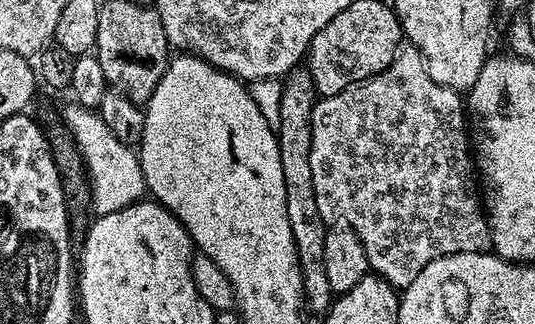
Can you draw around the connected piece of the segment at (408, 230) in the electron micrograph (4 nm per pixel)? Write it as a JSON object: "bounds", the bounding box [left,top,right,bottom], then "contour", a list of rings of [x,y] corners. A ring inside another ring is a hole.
{"bounds":[309,44,492,292],"contour":[[[407,44],[399,55],[379,74],[347,86],[328,98],[320,97],[313,108],[311,118],[311,147],[309,148],[309,168],[313,168],[313,192],[317,192],[317,212],[328,224],[342,224],[352,230],[365,248],[367,265],[379,277],[384,278],[390,286],[402,292],[433,260],[446,254],[485,254],[492,249],[491,229],[487,226],[487,215],[481,201],[481,190],[477,185],[477,174],[473,169],[473,150],[469,145],[469,118],[465,113],[465,102],[460,91],[450,90],[433,80],[425,68],[425,60],[417,48]]]}

